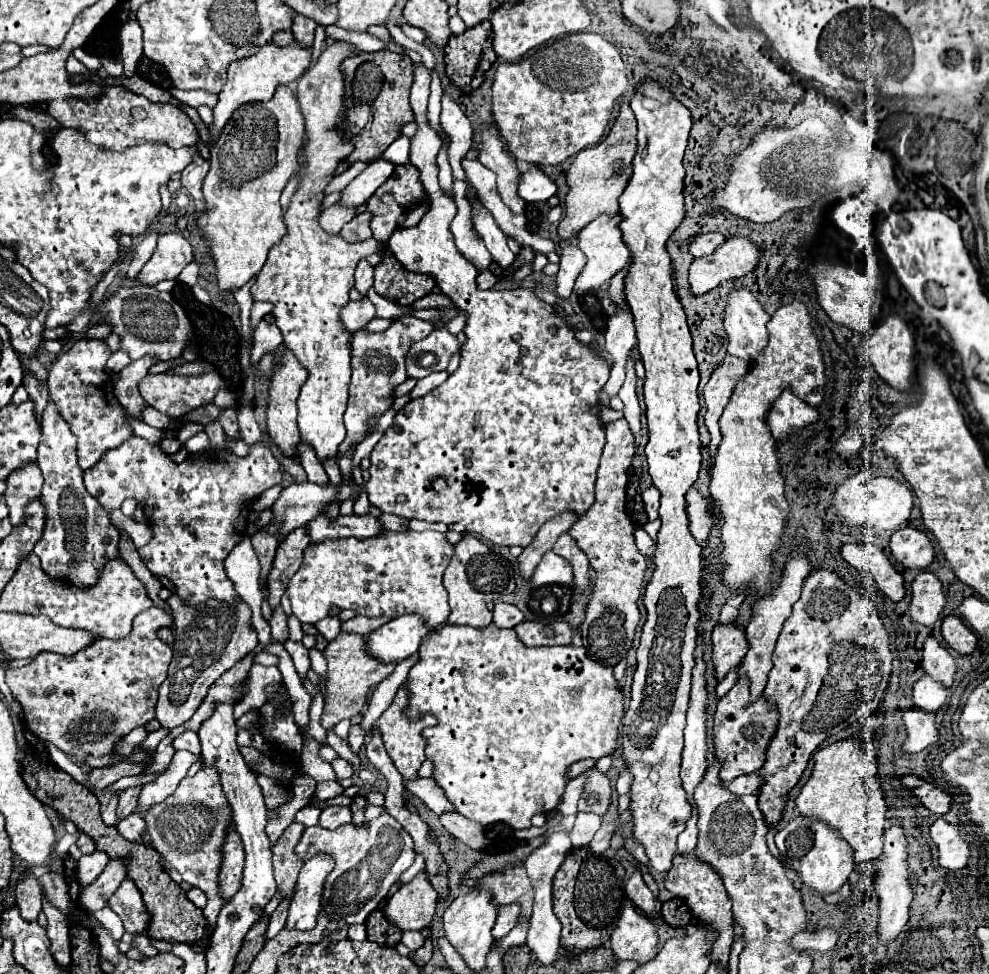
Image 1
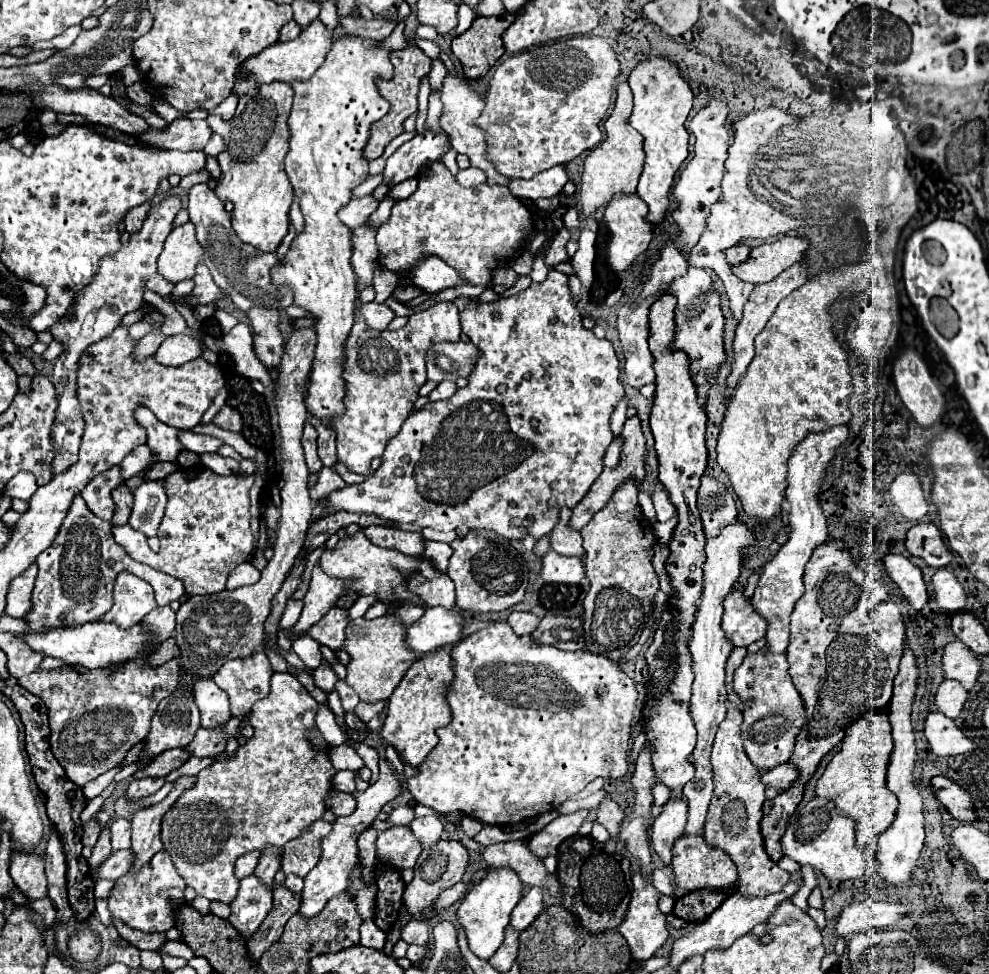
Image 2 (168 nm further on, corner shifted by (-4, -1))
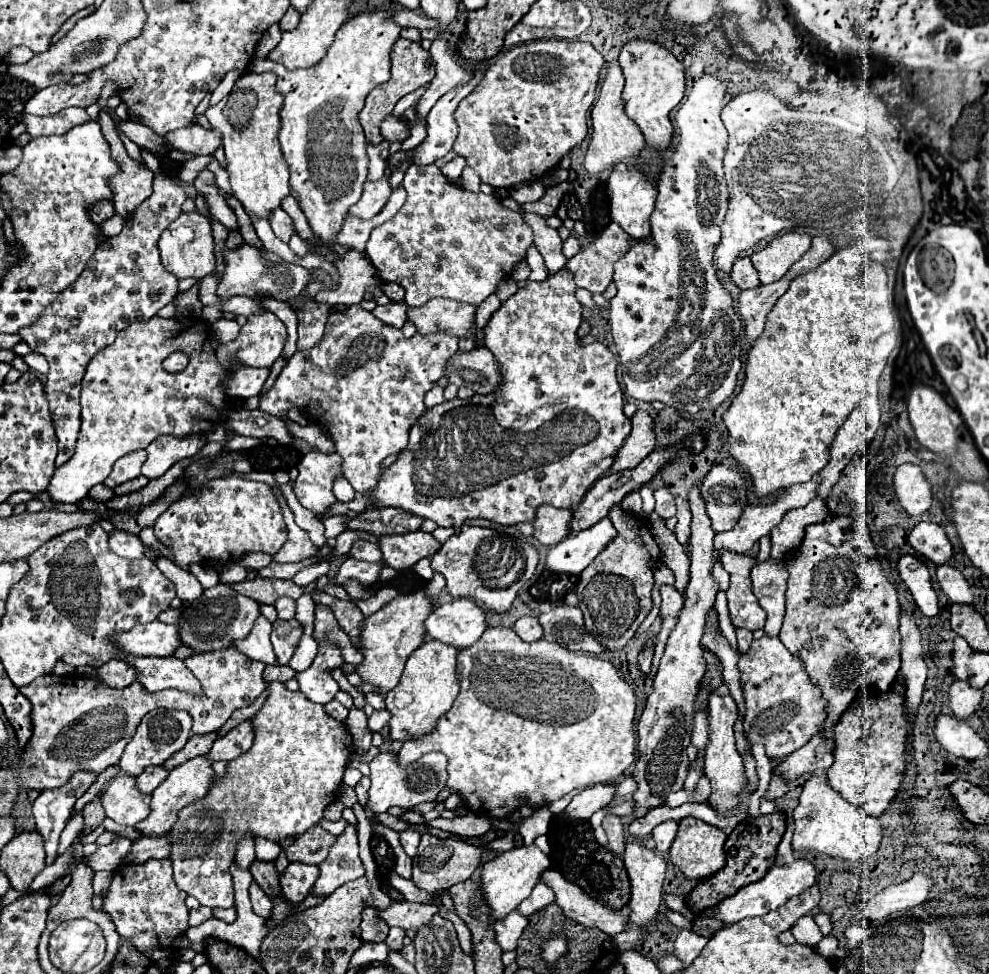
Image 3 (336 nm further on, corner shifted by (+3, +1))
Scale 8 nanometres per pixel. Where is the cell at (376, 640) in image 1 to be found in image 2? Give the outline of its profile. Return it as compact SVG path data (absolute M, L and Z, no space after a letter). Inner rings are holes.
M442 606L428 608L426 614L408 628L406 642L416 654L426 654L446 644L456 646L464 638L464 626L462 614Z

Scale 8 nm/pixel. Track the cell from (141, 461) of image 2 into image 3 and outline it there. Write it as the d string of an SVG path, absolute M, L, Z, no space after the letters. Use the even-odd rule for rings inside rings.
M133 450L129 454L125 454L123 458L119 458L115 464L113 464L113 470L111 474L107 476L105 480L105 486L109 488L115 488L127 480L133 480L141 474L141 466L147 458L147 452L145 450Z

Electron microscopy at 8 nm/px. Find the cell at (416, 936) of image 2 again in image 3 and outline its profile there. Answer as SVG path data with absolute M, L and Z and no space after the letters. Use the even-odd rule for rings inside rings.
M393 926L393 928L389 928L389 936L387 936L387 946L389 948L393 948L393 950L401 950L403 948L403 938L407 936L407 932L403 930L403 928L397 928L397 926Z

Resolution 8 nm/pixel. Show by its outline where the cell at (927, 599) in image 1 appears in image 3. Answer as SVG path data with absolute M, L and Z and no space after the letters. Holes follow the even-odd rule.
M949 564L937 566L935 578L937 578L941 592L947 596L947 600L951 604L971 604L973 602L973 592L971 592L967 580L953 566L949 566Z

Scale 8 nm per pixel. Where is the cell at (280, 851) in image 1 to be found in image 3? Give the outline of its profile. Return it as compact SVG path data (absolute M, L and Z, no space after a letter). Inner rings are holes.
M323 826L309 828L303 836L297 836L285 850L289 862L301 864L319 864L327 858L329 846L335 842L335 836Z

